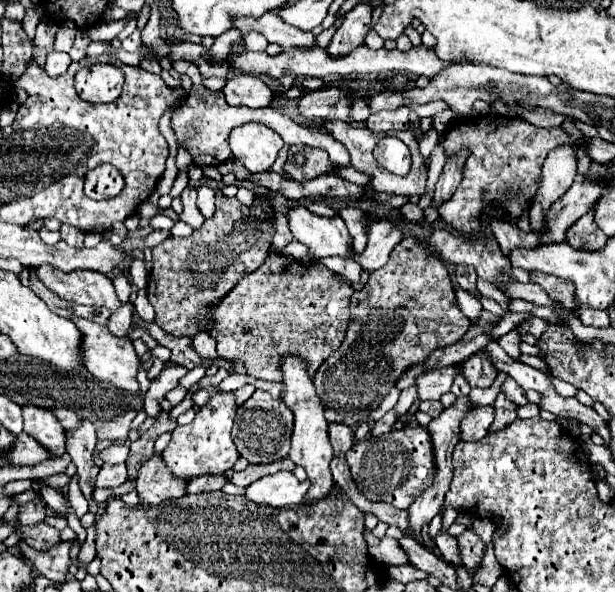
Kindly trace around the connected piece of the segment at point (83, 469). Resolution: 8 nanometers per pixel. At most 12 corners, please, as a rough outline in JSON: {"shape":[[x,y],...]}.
{"shape":[[83,418],[67,430],[67,452],[77,466],[79,486],[97,512],[93,450],[97,426]]}

